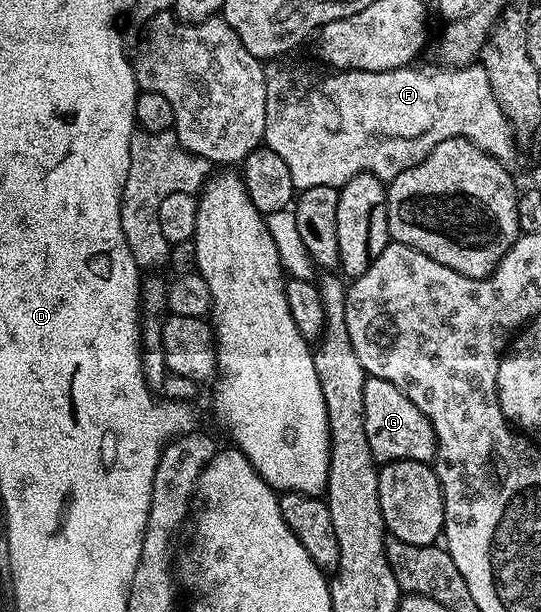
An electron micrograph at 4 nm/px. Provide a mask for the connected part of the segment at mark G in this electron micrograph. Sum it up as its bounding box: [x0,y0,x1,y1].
[364,376,437,464]

